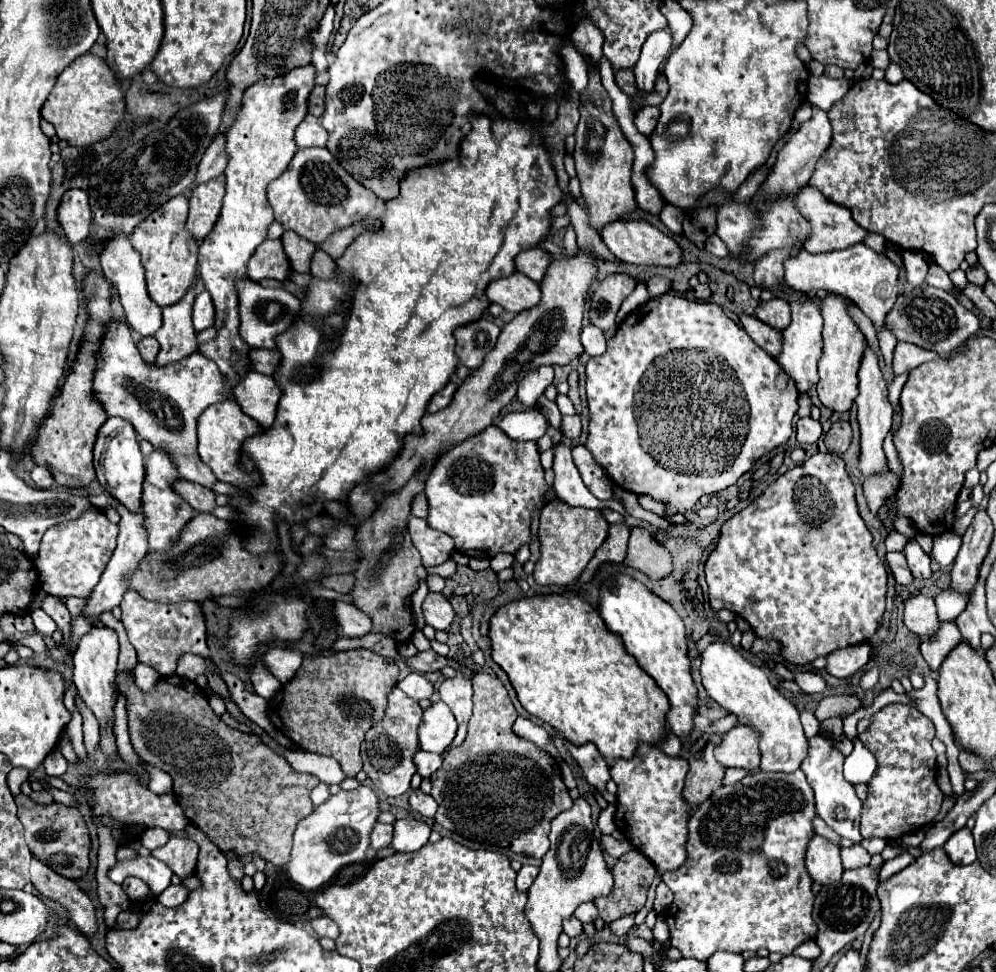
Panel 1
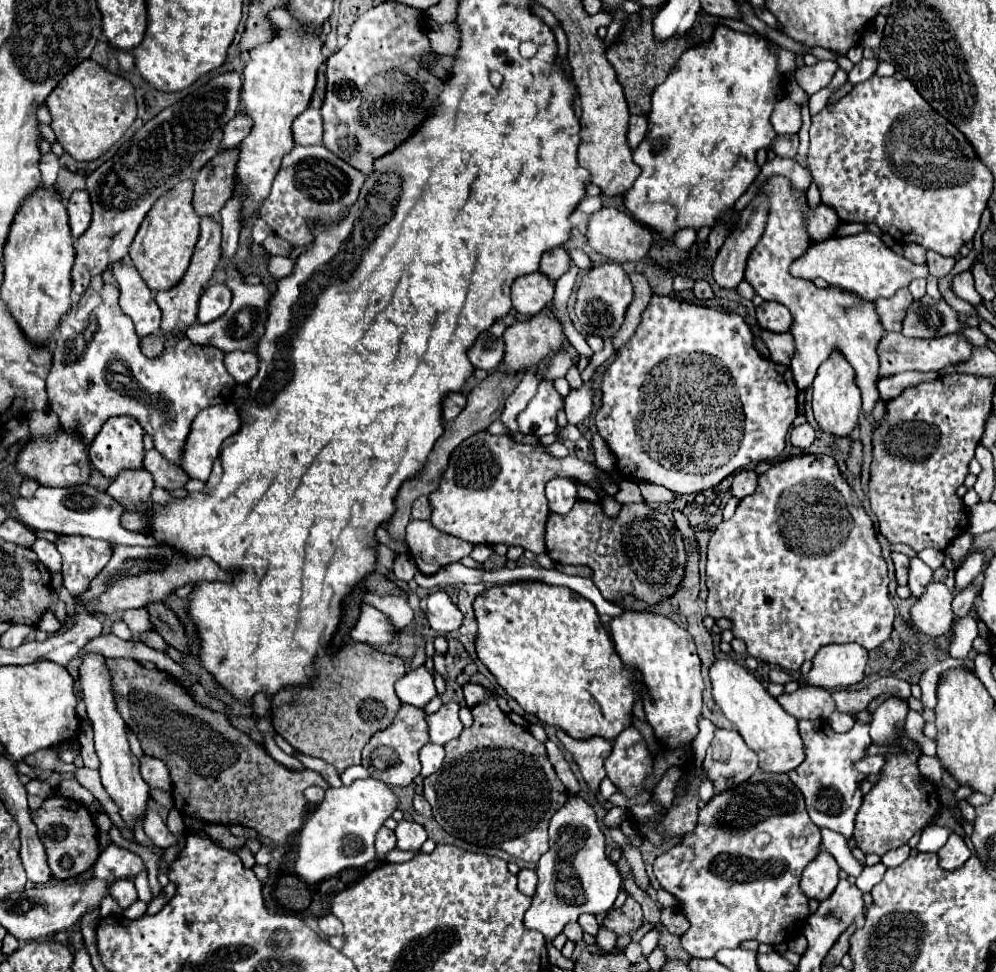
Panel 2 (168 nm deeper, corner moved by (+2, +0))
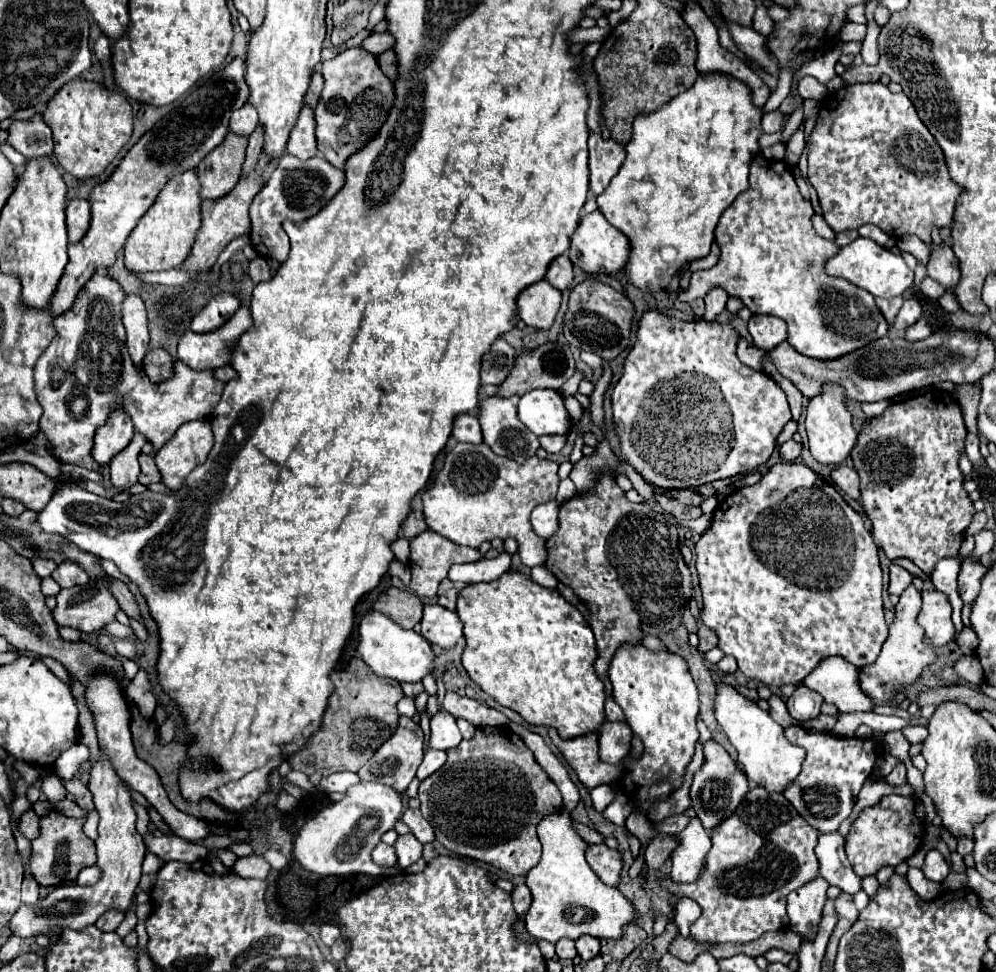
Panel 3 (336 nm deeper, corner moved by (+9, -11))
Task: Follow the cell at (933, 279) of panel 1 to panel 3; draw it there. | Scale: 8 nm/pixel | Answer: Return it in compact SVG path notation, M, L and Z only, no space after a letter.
M858 237L850 245L842 247L834 257L830 257L826 261L826 275L842 277L852 285L868 291L870 295L882 297L882 299L894 299L904 295L914 281L914 273L906 267L900 255L894 255L892 251L878 247L872 239L864 239L864 237Z

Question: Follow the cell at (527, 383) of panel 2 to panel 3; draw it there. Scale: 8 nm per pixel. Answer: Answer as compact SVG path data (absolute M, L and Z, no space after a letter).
M512 395L508 399L488 397L480 403L480 427L484 435L484 443L498 455L510 457L514 461L524 461L536 453L540 447L538 437L526 431L520 423L516 407L520 395Z

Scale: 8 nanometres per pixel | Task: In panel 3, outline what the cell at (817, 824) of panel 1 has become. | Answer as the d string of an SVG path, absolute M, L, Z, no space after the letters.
M840 833L820 835L816 845L816 857L820 861L820 875L830 885L836 885L850 895L860 891L860 877L852 871L846 859L844 839L840 837Z

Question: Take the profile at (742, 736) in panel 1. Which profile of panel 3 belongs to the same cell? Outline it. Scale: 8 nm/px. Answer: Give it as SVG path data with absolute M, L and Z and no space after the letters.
M712 739L706 741L704 743L704 765L694 775L694 783L690 789L692 807L698 815L698 819L702 821L702 825L708 831L714 829L720 823L720 819L726 819L726 815L732 815L732 811L738 807L738 803L742 801L742 797L746 793L748 793L746 773L736 765L736 761L732 761L732 757L726 753L726 749L722 745L718 745Z

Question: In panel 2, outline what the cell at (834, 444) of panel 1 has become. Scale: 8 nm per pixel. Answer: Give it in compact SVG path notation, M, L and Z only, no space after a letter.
M857 440L850 448L849 457L846 460L848 470L856 476L861 474L862 467L862 443Z

